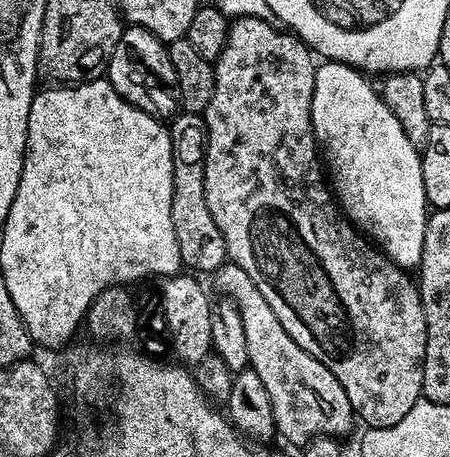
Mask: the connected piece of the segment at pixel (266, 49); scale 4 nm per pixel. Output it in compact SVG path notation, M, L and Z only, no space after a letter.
M242 16L231 20L225 47L215 60L216 76L214 77L214 97L210 97L210 105L203 111L206 146L204 149L204 180L206 181L206 205L210 205L210 217L214 217L214 225L224 238L228 250L228 259L246 269L248 276L258 285L262 297L266 297L266 305L274 309L274 317L286 329L286 333L306 353L310 353L334 377L338 377L338 385L346 389L346 397L350 397L355 418L368 427L389 427L398 425L410 409L422 398L424 386L424 354L426 353L426 317L420 300L420 288L405 268L392 262L379 247L373 245L361 232L357 231L344 218L331 190L326 182L326 171L318 158L318 144L312 132L310 103L314 97L314 77L316 76L317 60L301 39L287 30L281 29L275 22L259 19L254 16Z

